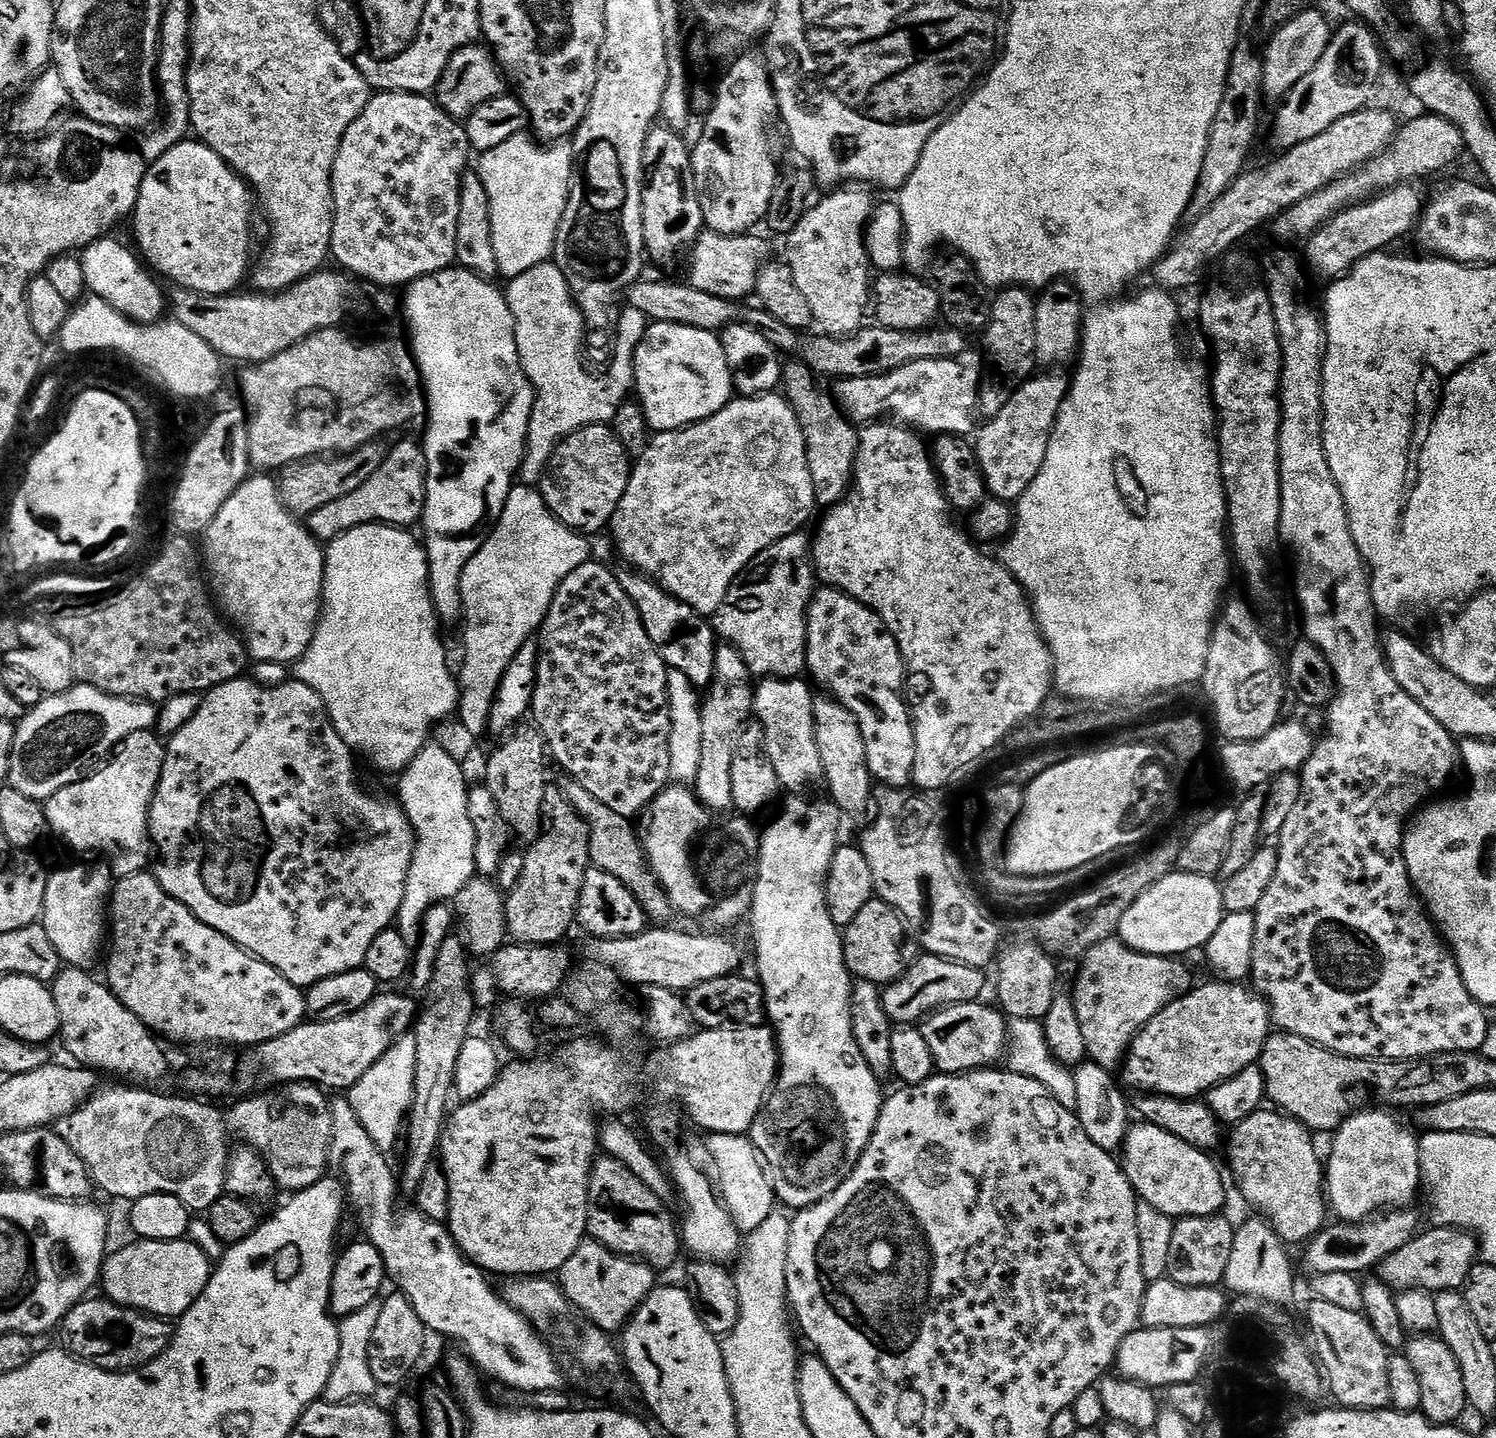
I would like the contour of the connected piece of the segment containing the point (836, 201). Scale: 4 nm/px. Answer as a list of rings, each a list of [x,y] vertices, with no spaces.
[[[844,186],[829,191],[824,194],[828,196],[809,207],[802,222],[798,222],[798,226],[786,236],[786,263],[810,306],[815,327],[825,336],[852,336],[866,324],[870,261],[864,237],[874,207],[871,194],[864,186]]]

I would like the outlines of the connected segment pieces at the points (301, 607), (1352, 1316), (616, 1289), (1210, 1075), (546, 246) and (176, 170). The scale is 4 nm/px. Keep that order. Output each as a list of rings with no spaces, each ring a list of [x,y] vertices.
[[[249,475],[244,484],[230,494],[222,510],[218,510],[214,522],[203,533],[202,560],[206,565],[211,591],[219,607],[232,615],[231,623],[242,633],[249,657],[264,664],[292,666],[304,657],[312,635],[316,633],[316,621],[320,618],[324,595],[325,549],[321,541],[284,507],[277,481],[268,476],[271,475]]]
[[[1319,1298],[1313,1299],[1308,1308],[1308,1324],[1312,1327],[1311,1343],[1320,1352],[1318,1363],[1326,1377],[1327,1387],[1342,1408],[1386,1408],[1392,1403],[1388,1378],[1388,1357],[1390,1350],[1374,1334],[1363,1312],[1345,1310]]]
[[[586,1238],[570,1254],[570,1259],[566,1261],[566,1266],[562,1266],[558,1273],[558,1283],[564,1292],[568,1303],[580,1313],[581,1316],[596,1324],[603,1332],[616,1334],[628,1323],[628,1319],[640,1308],[640,1304],[651,1294],[652,1289],[657,1287],[657,1273],[649,1264],[643,1260],[634,1260],[631,1256],[619,1256],[616,1252],[610,1251],[606,1246],[602,1246],[597,1240]]]
[[[1209,983],[1169,1002],[1133,1038],[1122,1065],[1123,1083],[1129,1089],[1191,1100],[1259,1061],[1270,1035],[1270,1013],[1264,997],[1243,983]]]
[[[521,134],[506,138],[502,146],[494,146],[494,150],[483,153],[479,159],[482,186],[486,186],[486,194],[490,194],[490,226],[494,234],[494,255],[498,257],[499,275],[511,278],[526,274],[526,270],[534,270],[534,266],[539,264],[549,263],[556,250],[556,235],[568,205],[568,195],[572,192],[574,157],[571,143],[552,142],[545,146],[531,135]]]
[[[185,139],[168,151],[159,153],[149,163],[134,213],[139,251],[165,281],[173,280],[173,285],[189,292],[199,292],[201,296],[235,293],[243,280],[245,283],[253,263],[252,208],[254,212],[254,196],[247,182],[218,154],[214,154],[214,150],[195,139]]]

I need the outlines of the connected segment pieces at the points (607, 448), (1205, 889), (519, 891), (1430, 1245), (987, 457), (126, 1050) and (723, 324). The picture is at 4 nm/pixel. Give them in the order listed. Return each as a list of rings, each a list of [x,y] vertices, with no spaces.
[[[607,423],[586,425],[570,433],[553,450],[538,485],[546,506],[559,520],[581,534],[609,527],[612,516],[626,494],[632,473],[630,454]]]
[[[1173,870],[1166,878],[1154,882],[1154,886],[1122,914],[1118,939],[1135,952],[1151,956],[1184,958],[1195,948],[1203,949],[1225,915],[1221,885],[1216,882],[1210,876]]]
[[[549,786],[546,790],[546,798],[542,798],[542,818],[544,819],[544,827],[540,829],[540,837],[538,839],[531,841],[527,845],[528,852],[523,853],[524,863],[521,872],[521,877],[518,880],[518,884],[506,892],[504,898],[504,905],[506,906],[506,922],[508,923],[508,935],[511,937],[515,943],[518,944],[546,944],[549,946],[556,946],[561,943],[560,940],[568,932],[568,927],[573,927],[576,918],[576,906],[578,898],[580,897],[580,890],[582,882],[584,881],[584,876],[589,870],[590,861],[588,858],[588,823],[584,821],[583,818],[578,814],[578,810],[574,810],[574,806],[566,798],[563,787],[560,786]]]
[[[1429,1227],[1421,1231],[1402,1250],[1394,1250],[1378,1266],[1379,1279],[1393,1290],[1419,1288],[1421,1292],[1454,1292],[1463,1289],[1470,1270],[1478,1263],[1478,1241],[1461,1228]]]
[[[1033,375],[1023,381],[1019,385],[1020,388],[1017,387],[1013,391],[1011,398],[1006,402],[1006,406],[1002,406],[1002,410],[987,421],[988,425],[985,428],[983,425],[975,433],[976,457],[982,466],[984,486],[989,497],[1009,502],[1019,500],[1020,496],[1030,486],[1030,482],[1034,482],[1034,478],[1038,478],[1038,470],[1042,466],[1042,462],[1046,462],[1046,450],[1050,446],[1052,431],[1056,425],[1064,397],[1068,395],[1070,384],[1067,379],[1063,380],[1060,376],[1040,375]]]
[[[64,966],[51,981],[54,1006],[58,1006],[59,1043],[64,1043],[77,1065],[97,1073],[113,1072],[136,1080],[162,1079],[168,1072],[168,1056],[160,1049],[161,1041],[140,1021],[138,1014],[122,1006],[103,979],[95,980],[92,974],[83,968]]]
[[[641,278],[628,289],[627,303],[634,310],[642,310],[642,314],[649,321],[658,324],[681,324],[694,326],[698,330],[719,333],[730,324],[735,324],[741,319],[739,303],[723,300],[714,294],[706,294],[706,290],[698,290],[694,285],[676,280],[648,280]]]

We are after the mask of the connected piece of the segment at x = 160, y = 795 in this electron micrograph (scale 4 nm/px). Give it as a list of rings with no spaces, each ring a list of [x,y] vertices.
[[[295,678],[289,679],[289,684],[276,684],[273,688],[248,679],[231,680],[211,688],[201,699],[190,722],[186,722],[186,726],[167,741],[162,774],[148,811],[150,844],[160,855],[154,875],[166,894],[182,902],[182,906],[206,922],[206,926],[218,930],[218,934],[230,938],[230,942],[245,948],[262,962],[274,966],[274,970],[278,970],[282,978],[294,982],[294,986],[307,990],[322,982],[322,978],[334,978],[334,974],[346,974],[362,968],[374,938],[378,938],[382,930],[395,925],[404,897],[412,851],[416,848],[416,831],[395,799],[379,800],[360,785],[356,777],[357,757],[338,730],[334,730],[324,711],[322,698],[318,698],[314,689]]]

